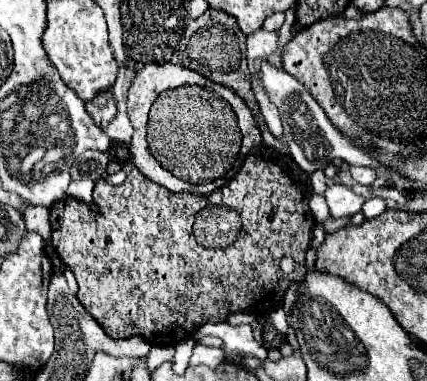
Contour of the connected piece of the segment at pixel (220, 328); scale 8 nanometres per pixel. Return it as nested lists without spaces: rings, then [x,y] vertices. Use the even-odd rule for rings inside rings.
[[[227,322],[203,324],[201,328],[197,328],[193,338],[201,340],[203,336],[209,336],[209,334],[219,336],[225,342],[223,348],[227,354],[249,354],[249,356],[257,356],[261,360],[267,358],[267,348],[263,348],[253,338],[253,330],[249,324],[241,324],[241,326],[231,326]]]

